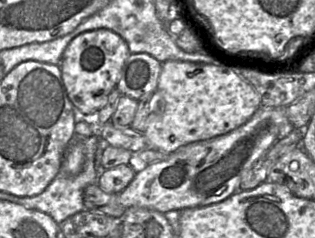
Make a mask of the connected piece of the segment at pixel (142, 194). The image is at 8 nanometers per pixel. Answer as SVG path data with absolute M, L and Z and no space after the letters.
M287 106L261 107L242 126L212 139L180 147L163 161L137 172L131 183L116 195L126 209L143 207L166 213L219 203L239 191L241 178L276 142L294 127L287 117Z

